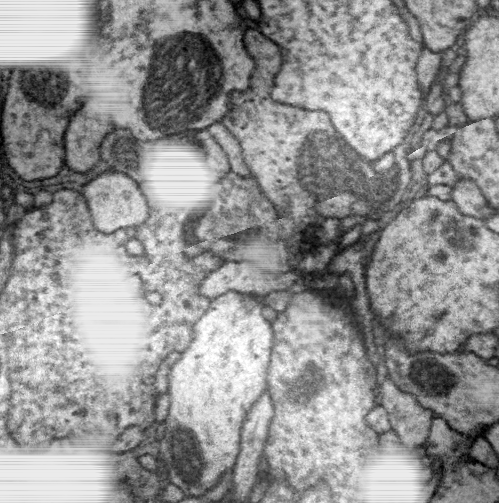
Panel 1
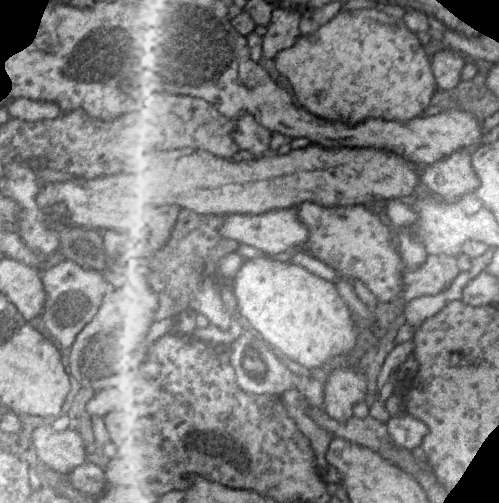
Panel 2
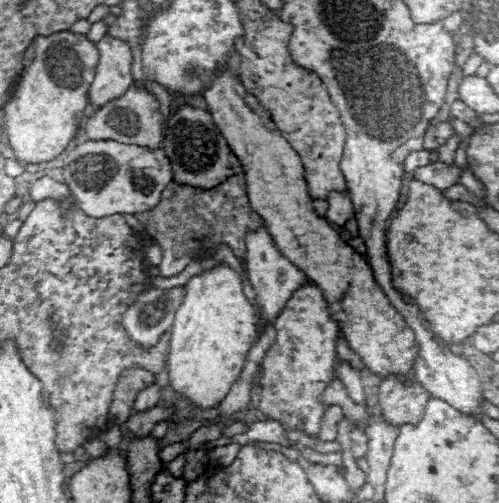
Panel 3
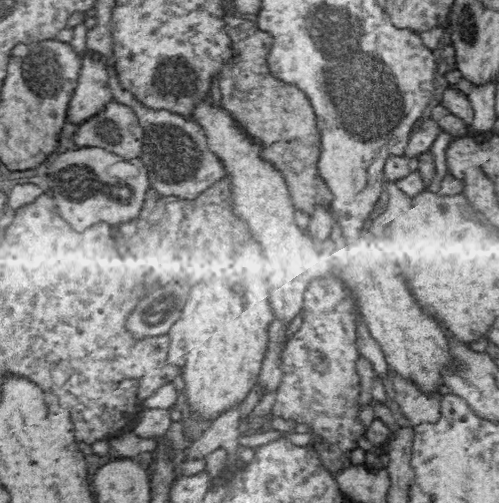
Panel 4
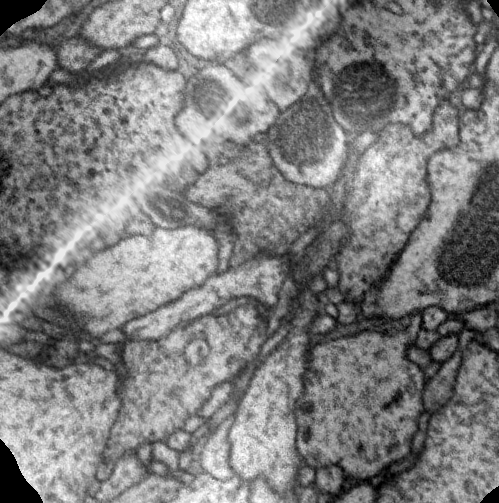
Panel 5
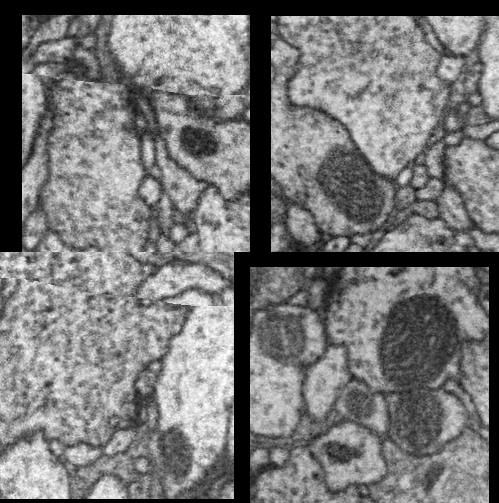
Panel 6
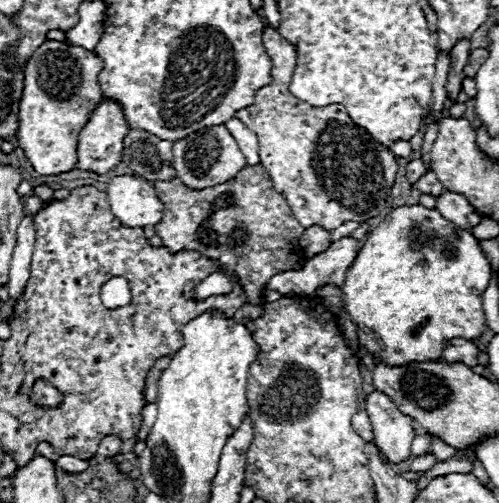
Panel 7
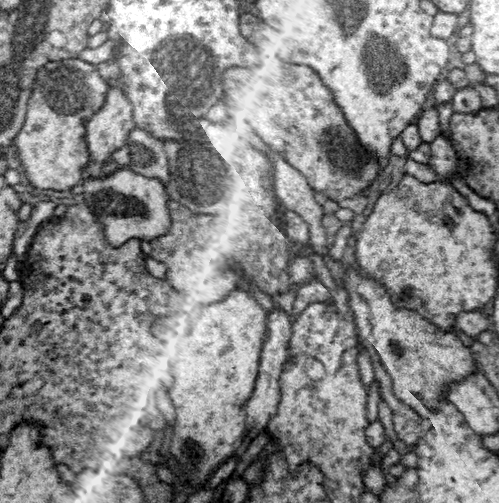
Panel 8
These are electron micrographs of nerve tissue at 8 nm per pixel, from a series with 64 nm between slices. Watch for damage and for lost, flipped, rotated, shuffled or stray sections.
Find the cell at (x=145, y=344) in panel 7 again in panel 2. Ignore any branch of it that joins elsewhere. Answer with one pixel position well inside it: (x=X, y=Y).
(x=185, y=411)

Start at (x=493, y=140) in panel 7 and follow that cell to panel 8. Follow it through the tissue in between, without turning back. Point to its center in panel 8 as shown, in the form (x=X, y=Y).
(x=490, y=100)

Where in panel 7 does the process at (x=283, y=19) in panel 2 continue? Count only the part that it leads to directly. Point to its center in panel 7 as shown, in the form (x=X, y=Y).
(x=429, y=184)

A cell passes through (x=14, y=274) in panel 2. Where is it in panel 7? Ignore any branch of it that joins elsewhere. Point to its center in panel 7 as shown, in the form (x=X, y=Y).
(x=100, y=149)

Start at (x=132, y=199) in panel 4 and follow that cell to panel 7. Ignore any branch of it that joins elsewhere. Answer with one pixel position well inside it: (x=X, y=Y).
(x=132, y=200)

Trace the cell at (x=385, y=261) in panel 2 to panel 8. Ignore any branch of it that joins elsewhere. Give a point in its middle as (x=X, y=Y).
(x=324, y=424)

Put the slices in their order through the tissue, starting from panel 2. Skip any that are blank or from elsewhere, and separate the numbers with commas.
2, 3, 4, 5, 8, 6, 1, 7

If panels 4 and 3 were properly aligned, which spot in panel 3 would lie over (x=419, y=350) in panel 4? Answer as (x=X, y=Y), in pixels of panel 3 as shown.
(x=399, y=357)

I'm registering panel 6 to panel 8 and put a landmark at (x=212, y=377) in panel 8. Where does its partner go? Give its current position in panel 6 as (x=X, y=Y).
(x=198, y=372)

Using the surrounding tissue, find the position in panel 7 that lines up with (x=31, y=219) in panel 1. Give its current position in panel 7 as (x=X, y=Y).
(x=47, y=213)

